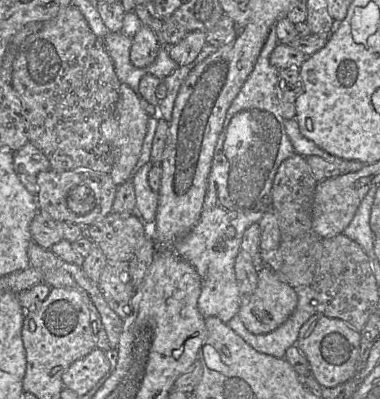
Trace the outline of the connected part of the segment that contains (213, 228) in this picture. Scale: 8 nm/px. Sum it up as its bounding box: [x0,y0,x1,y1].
[171,25,316,358]

